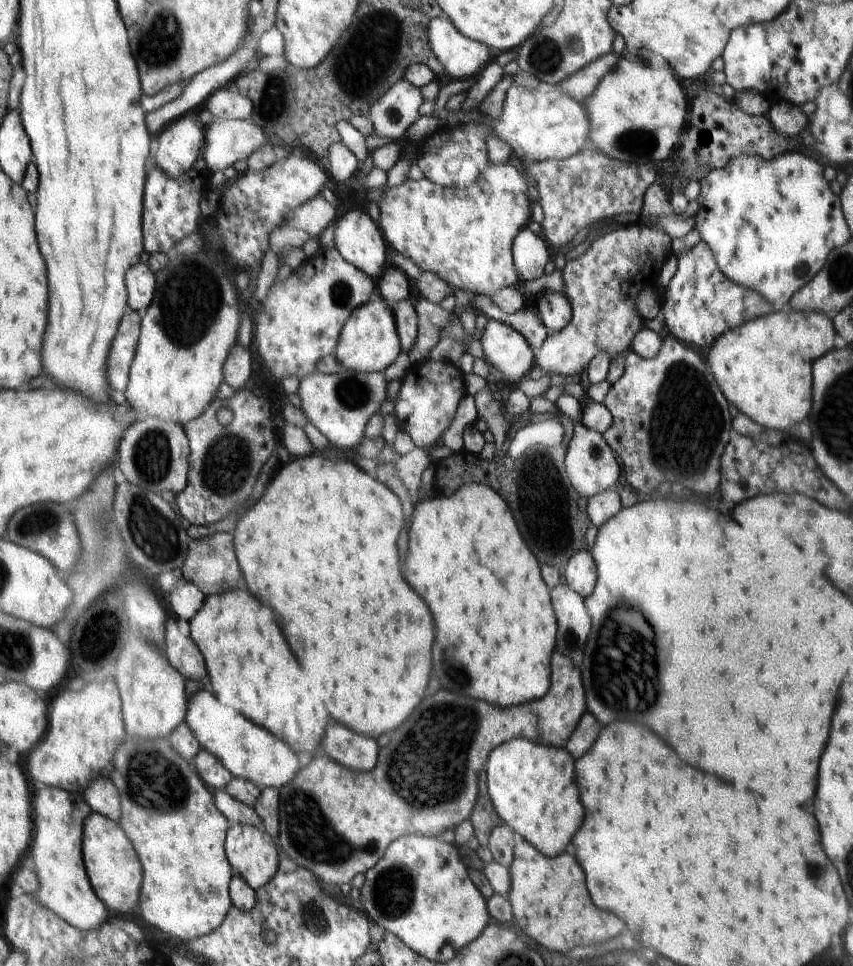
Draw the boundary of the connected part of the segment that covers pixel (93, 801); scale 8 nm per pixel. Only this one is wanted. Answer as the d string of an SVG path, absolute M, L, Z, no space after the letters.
M96 779L84 792L85 800L91 807L102 816L117 822L121 817L121 800L118 789L112 779Z

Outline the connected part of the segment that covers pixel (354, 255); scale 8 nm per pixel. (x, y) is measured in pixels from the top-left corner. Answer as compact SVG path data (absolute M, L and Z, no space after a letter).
M349 207L334 227L335 248L342 258L377 282L389 246L370 215Z

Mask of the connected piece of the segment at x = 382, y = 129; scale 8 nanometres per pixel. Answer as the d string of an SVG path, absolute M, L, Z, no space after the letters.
M404 78L393 83L380 100L368 106L368 117L375 130L373 136L399 140L420 118L420 106L424 101L420 89Z

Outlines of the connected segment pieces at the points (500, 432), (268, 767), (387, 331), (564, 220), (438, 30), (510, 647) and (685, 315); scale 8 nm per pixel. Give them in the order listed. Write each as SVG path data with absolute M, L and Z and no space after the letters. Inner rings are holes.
M482 389L475 394L475 405L479 418L486 423L487 430L494 436L495 446L503 446L508 436L510 422L502 414L502 402L494 399L493 389Z
M200 690L187 699L185 723L191 728L201 748L213 754L233 778L252 782L257 788L283 787L298 772L300 762L292 747L265 728L224 706L213 693Z
M377 295L372 301L358 307L340 331L334 356L347 369L373 373L384 371L392 364L401 350L400 339L395 329L393 312L387 302Z
M586 145L570 159L548 159L525 165L538 190L544 219L542 236L559 248L572 241L579 230L588 224L611 216L634 212L640 214L648 186L659 180L654 163L630 164L602 155L594 146Z
M445 16L433 18L426 27L430 48L444 67L445 81L477 77L493 60L485 44L466 38Z
M466 484L451 496L420 501L411 520L402 574L424 598L436 622L432 674L438 678L440 686L464 696L468 692L472 698L499 707L516 707L540 700L548 692L548 664L558 626L548 588L540 576L540 566L518 534L502 496L486 485ZM494 664L502 666L502 672L492 670Z
M699 241L692 249L678 260L678 268L673 277L670 277L670 285L663 304L664 324L668 332L675 336L682 344L692 348L707 349L716 337L728 329L739 327L743 322L758 318L771 310L769 302L756 291L741 287L717 267L714 255L704 241Z

